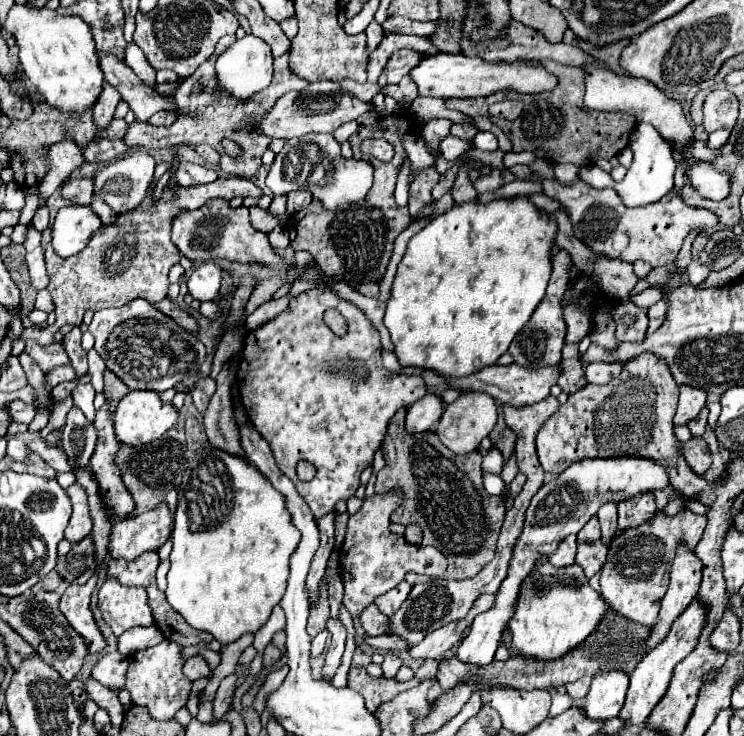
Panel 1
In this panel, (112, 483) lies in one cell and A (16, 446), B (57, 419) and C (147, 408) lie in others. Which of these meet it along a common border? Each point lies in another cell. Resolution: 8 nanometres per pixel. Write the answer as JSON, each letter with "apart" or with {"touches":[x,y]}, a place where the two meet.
{"A":"apart","B":"apart","C":{"touches":[114,428]}}

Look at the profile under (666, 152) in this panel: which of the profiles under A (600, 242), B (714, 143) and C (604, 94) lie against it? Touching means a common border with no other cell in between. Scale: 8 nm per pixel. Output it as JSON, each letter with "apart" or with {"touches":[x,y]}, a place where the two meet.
{"A":{"touches":[640,205]},"B":"apart","C":{"touches":[660,134]}}

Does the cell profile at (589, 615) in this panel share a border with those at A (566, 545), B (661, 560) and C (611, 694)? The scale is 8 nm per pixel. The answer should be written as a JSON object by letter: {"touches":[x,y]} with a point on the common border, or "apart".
{"A":{"touches":[559,567]},"B":{"touches":[605,600]},"C":"apart"}

